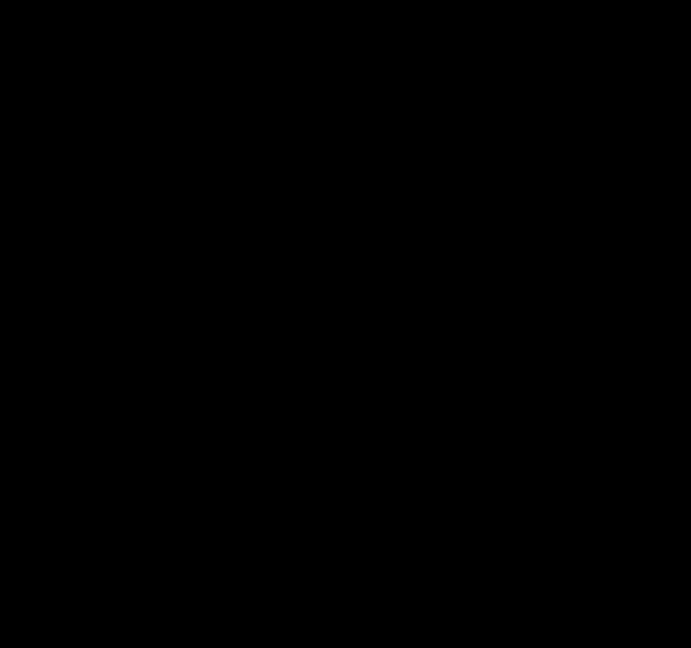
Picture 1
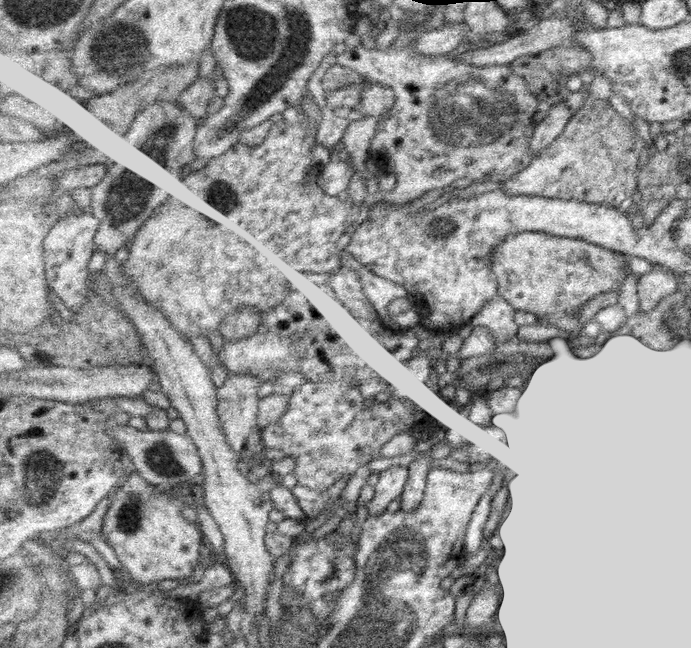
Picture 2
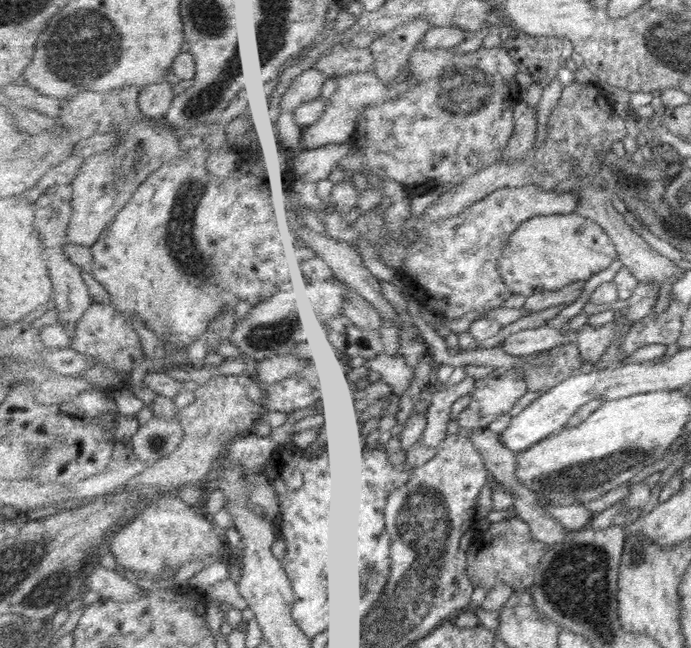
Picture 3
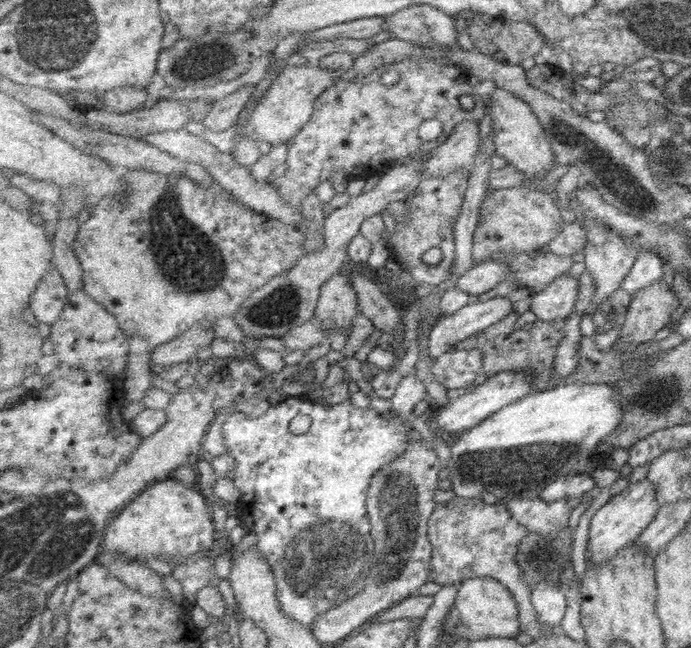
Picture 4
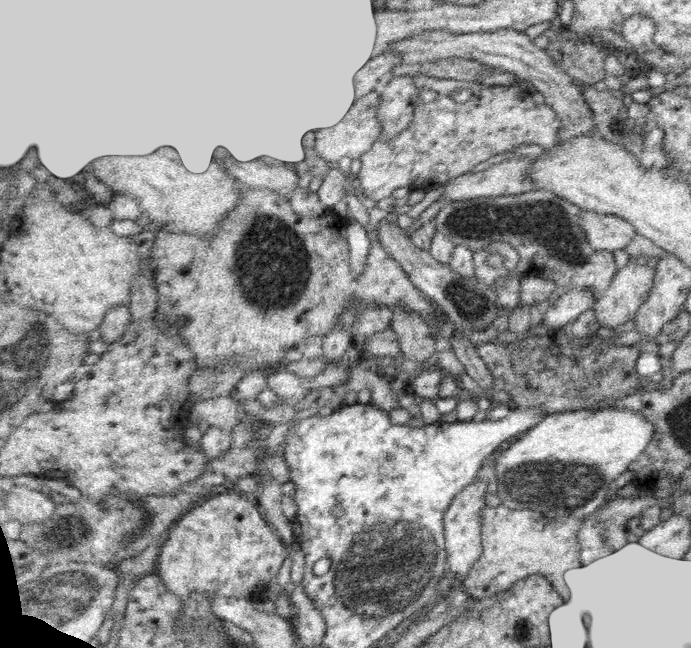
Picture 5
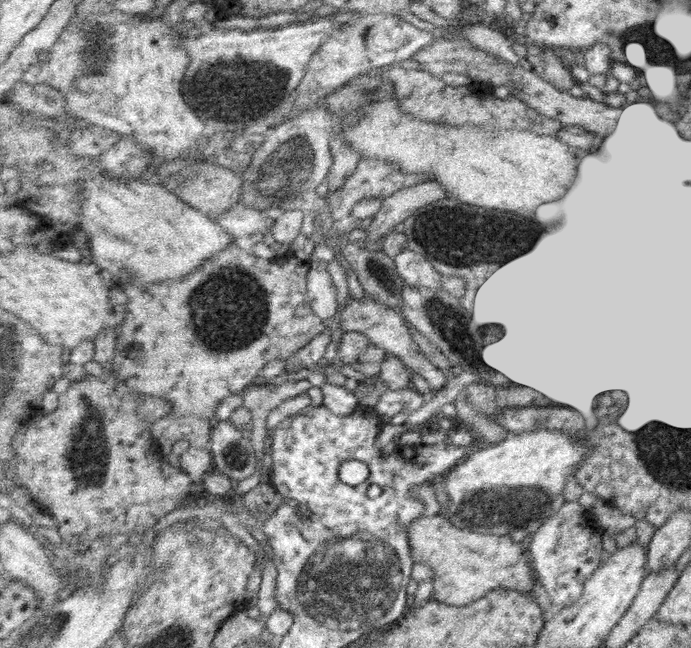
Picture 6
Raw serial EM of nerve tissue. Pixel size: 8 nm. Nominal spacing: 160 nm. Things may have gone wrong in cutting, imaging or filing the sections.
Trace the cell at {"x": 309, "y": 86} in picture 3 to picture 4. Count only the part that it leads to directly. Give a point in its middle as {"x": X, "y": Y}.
{"x": 225, "y": 116}

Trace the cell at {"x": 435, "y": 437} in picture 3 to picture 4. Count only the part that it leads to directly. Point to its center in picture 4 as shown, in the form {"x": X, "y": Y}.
{"x": 453, "y": 328}

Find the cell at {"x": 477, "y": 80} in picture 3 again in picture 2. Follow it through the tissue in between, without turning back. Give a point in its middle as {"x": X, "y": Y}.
{"x": 453, "y": 121}

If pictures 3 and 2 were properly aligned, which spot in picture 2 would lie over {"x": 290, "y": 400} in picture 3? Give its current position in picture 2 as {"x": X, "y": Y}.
{"x": 303, "y": 434}

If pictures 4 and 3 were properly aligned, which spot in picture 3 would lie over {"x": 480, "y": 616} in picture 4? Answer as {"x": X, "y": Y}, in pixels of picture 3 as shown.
{"x": 513, "y": 640}

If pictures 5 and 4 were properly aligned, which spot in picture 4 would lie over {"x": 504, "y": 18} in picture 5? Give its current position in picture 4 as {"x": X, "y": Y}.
{"x": 433, "y": 0}

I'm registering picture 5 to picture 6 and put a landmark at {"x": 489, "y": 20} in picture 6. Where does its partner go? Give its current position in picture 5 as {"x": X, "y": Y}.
{"x": 530, "y": 20}

